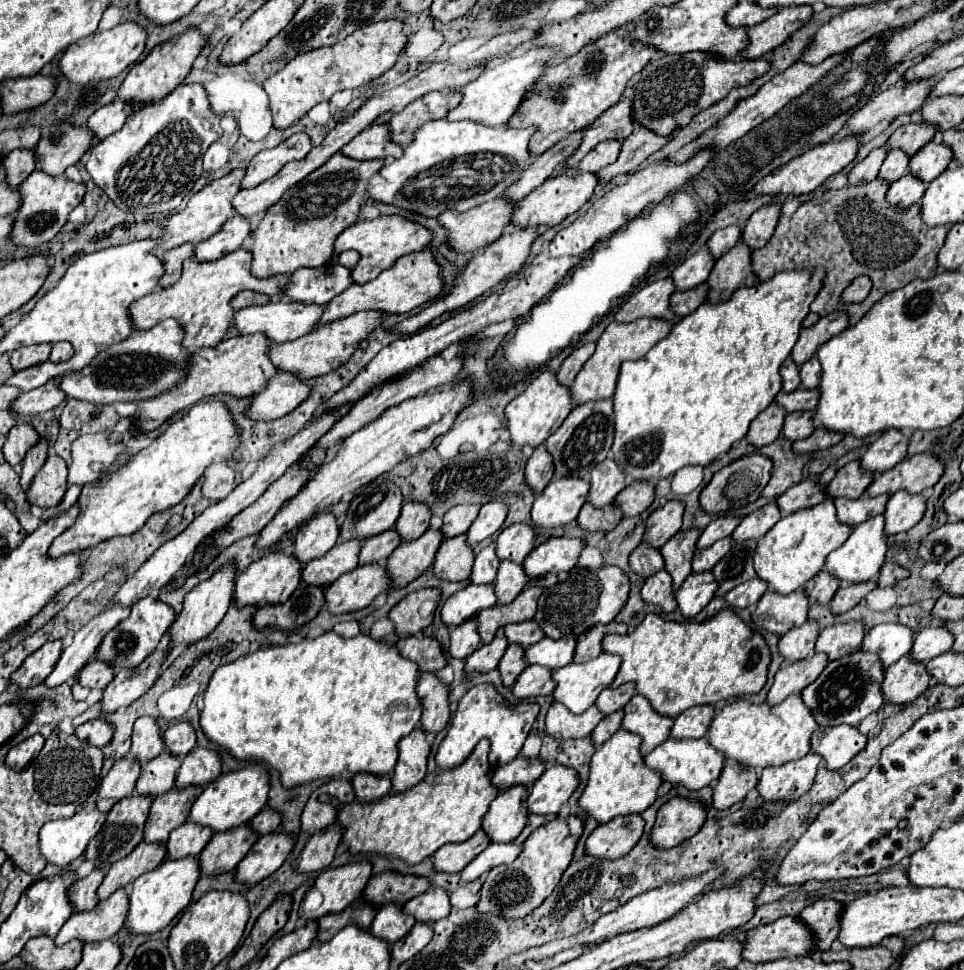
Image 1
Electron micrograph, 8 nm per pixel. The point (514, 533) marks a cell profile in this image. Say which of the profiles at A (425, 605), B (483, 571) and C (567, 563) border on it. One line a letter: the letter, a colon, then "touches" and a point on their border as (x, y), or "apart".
A: apart
B: touches (496, 551)
C: touches (528, 554)

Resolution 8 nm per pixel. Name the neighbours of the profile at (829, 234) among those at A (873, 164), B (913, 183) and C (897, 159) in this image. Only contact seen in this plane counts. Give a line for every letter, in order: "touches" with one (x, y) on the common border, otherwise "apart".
A: touches (864, 182)
B: touches (894, 203)
C: touches (884, 179)

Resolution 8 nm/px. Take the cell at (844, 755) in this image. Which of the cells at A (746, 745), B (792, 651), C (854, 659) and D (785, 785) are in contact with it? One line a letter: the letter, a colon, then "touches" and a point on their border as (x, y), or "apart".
A: touches (810, 737)
B: apart
C: touches (838, 724)
D: touches (818, 753)

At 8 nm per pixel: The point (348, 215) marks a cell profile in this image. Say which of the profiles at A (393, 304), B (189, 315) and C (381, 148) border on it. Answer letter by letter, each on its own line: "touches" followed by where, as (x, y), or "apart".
A: apart
B: touches (261, 277)
C: touches (360, 160)

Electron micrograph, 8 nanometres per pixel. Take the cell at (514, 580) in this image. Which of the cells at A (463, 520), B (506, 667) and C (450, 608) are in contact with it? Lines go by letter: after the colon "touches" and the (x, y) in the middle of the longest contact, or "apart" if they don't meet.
A: apart
B: apart
C: touches (495, 593)

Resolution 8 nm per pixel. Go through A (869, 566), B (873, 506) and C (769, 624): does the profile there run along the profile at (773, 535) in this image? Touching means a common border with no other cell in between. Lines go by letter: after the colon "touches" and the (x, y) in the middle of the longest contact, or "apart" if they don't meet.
A: touches (836, 548)
B: touches (838, 518)
C: touches (784, 594)

